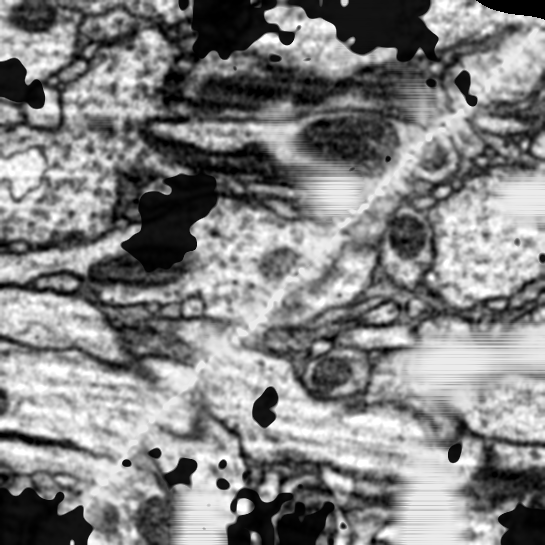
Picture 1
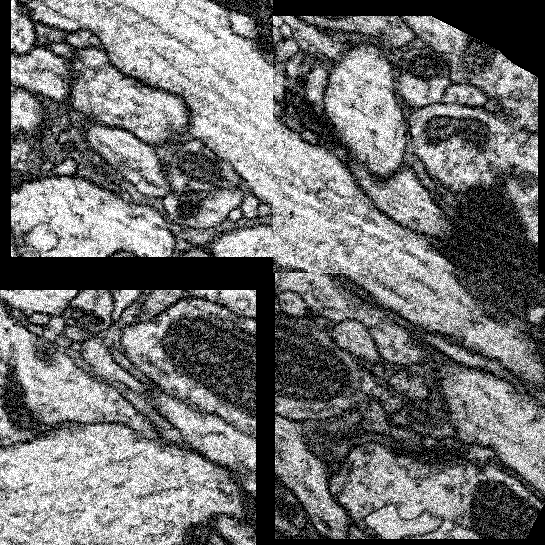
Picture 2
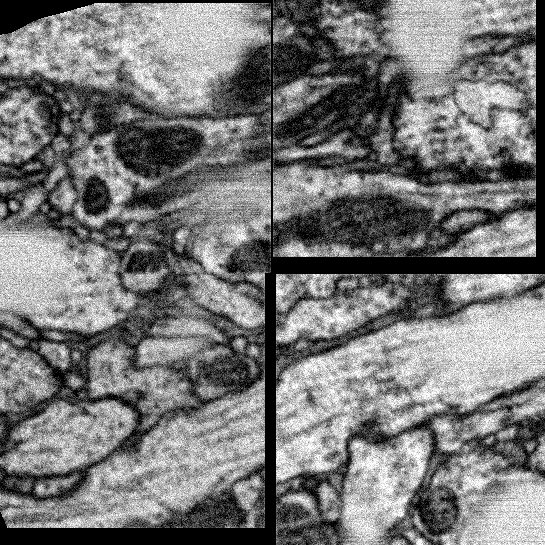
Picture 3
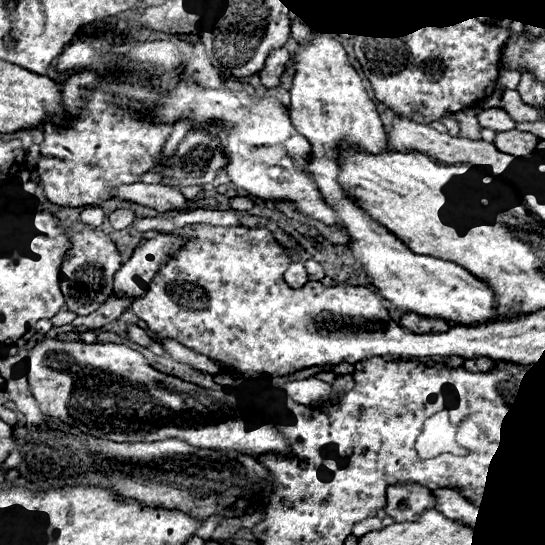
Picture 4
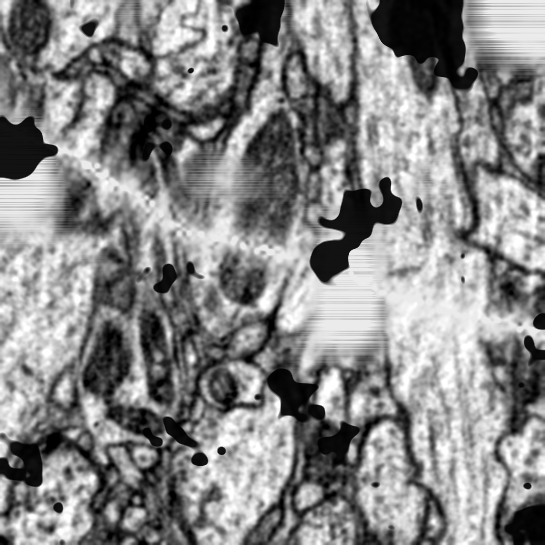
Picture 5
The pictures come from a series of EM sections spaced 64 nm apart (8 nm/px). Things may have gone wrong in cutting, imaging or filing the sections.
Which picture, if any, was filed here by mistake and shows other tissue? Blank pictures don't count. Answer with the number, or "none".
none

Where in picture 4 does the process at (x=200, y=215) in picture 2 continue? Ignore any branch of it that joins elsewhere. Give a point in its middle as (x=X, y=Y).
(x=120, y=218)

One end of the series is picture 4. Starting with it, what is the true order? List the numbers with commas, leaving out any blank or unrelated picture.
4, 1, 3, 5, 2

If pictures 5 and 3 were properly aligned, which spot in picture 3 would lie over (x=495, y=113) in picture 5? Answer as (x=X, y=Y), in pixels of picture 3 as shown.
(x=482, y=444)

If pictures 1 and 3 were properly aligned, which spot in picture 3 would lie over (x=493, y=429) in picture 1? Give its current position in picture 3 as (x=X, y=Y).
(x=84, y=458)

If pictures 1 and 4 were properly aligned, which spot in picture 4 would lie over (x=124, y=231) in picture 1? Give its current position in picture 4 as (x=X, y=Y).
(x=346, y=361)

